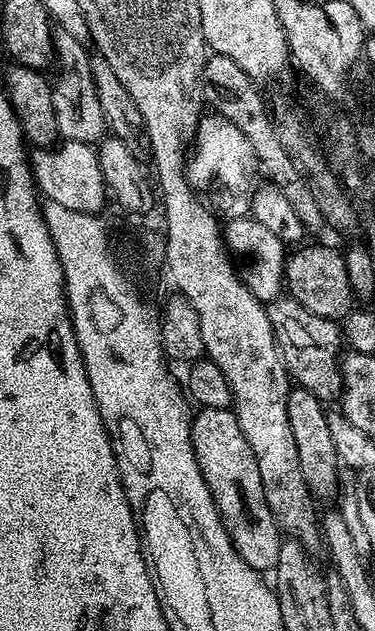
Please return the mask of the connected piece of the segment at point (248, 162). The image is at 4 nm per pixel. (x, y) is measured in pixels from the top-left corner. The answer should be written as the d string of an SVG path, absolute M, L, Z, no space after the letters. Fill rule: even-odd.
M207 112L200 118L185 169L191 189L205 196L220 215L242 218L250 211L253 193L251 181L257 178L254 150L244 133L219 113Z

